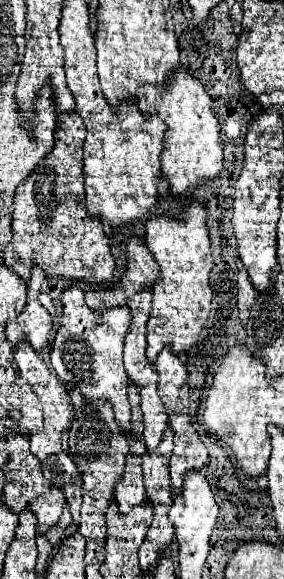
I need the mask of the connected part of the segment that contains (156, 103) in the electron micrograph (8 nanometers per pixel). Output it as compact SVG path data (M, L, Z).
M181 69L173 73L163 89L145 85L137 93L137 105L145 115L157 114L167 125L165 133L165 151L161 157L163 175L169 181L171 193L177 201L183 201L181 193L201 187L213 181L223 171L223 147L221 147L221 129L219 121L213 115L213 99L207 95L203 85L187 71Z

